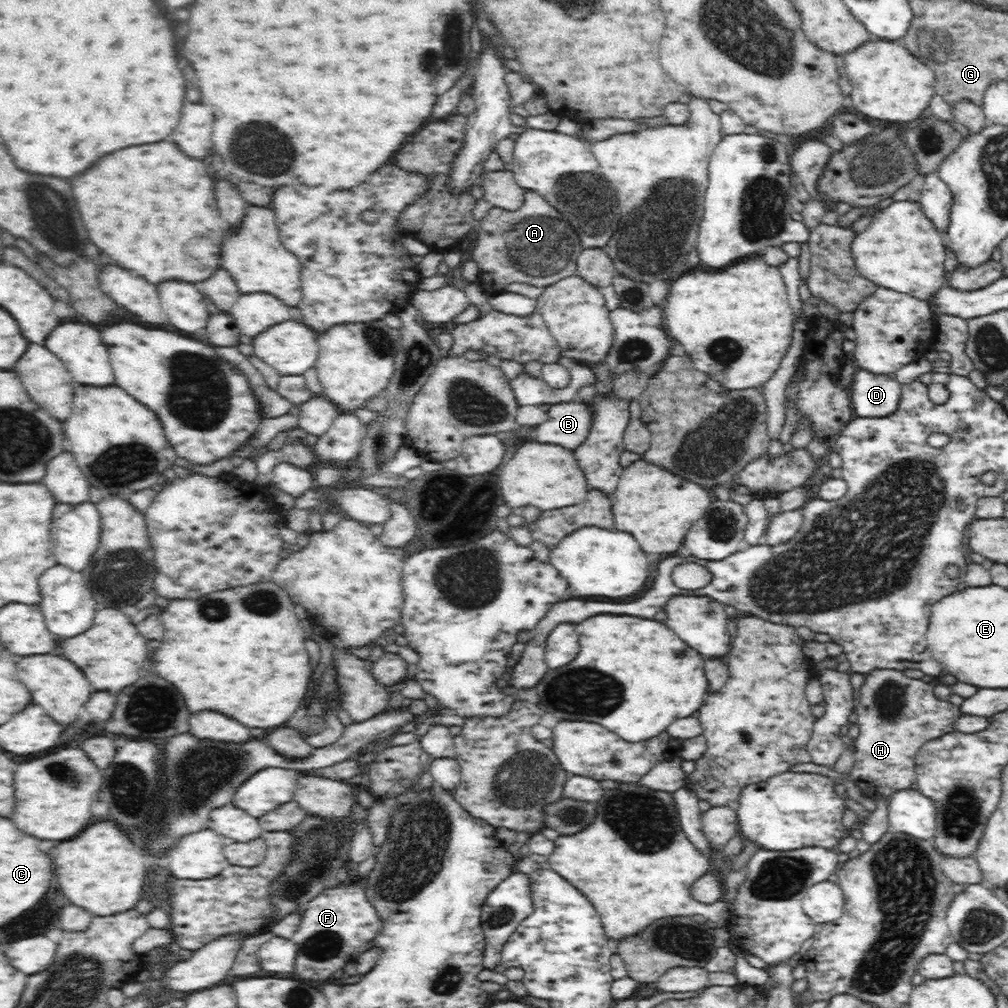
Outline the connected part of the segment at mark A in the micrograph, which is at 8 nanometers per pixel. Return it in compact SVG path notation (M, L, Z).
M536 191L525 192L523 205L515 211L507 211L498 207L492 207L488 214L477 222L473 236L476 244L471 252L472 261L479 268L478 284L489 296L496 292L504 291L513 282L532 284L540 288L549 287L551 284L564 280L575 272L575 260L581 249L578 235L574 228L550 203L544 200Z

